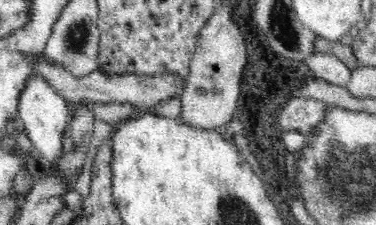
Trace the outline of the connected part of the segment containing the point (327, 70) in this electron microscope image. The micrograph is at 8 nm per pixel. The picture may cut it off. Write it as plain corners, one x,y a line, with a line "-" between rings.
316,52
305,60
314,75
336,87
347,88
351,79
351,71
340,61
340,57
332,53

